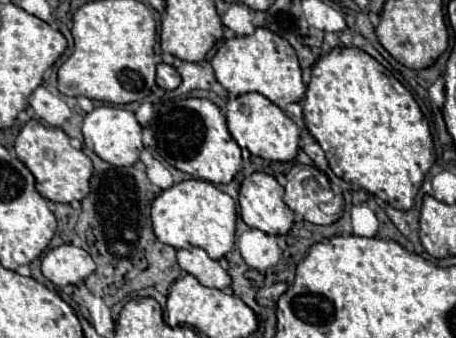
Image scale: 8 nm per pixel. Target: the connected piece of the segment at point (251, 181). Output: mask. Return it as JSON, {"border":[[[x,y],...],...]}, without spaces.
{"border":[[[254,172],[246,176],[240,186],[240,216],[250,228],[272,236],[286,234],[294,224],[294,212],[282,198],[284,188],[276,178],[264,172]]]}

